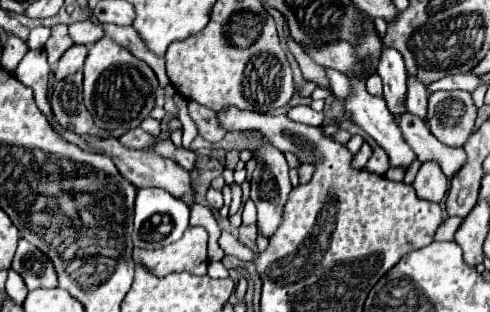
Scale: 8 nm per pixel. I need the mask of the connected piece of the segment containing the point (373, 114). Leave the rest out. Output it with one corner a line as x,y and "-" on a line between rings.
350,78
350,82
352,82
352,88
354,88
354,94
348,100
344,100
344,110
352,114
352,122
354,124
358,124
364,132
368,132
376,140
376,144
386,150
388,160
390,160
390,168
402,168
406,172
412,166
412,162
416,160
416,154
404,142
402,132
398,128
398,122
394,118
390,118
390,112
386,110
386,102
382,102
380,96
370,96
370,94
366,94
366,90
362,90
362,86
364,86
366,80

